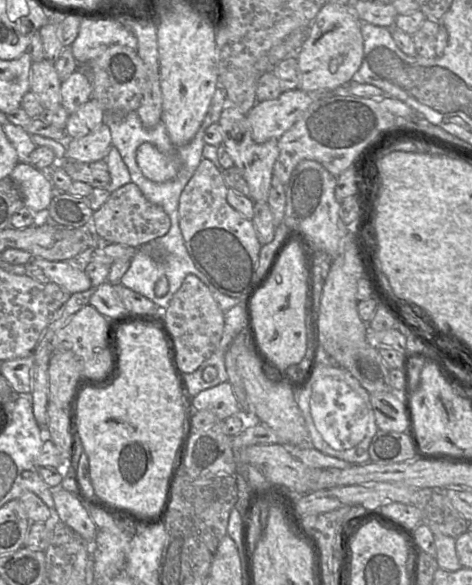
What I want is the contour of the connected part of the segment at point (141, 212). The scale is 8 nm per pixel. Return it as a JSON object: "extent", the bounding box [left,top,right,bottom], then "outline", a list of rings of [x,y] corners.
{"extent":[92,182,171,248],"outline":[[[130,182],[113,191],[107,201],[94,211],[92,227],[105,243],[139,248],[143,244],[164,236],[171,227],[171,221],[161,207],[151,203],[139,187]]]}

